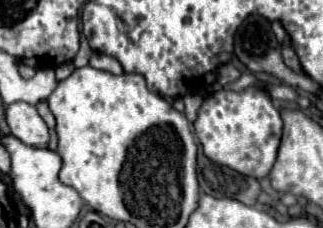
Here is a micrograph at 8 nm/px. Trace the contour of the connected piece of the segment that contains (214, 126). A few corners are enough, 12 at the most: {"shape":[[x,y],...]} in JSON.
{"shape":[[262,89],[206,97],[192,127],[210,161],[262,179],[280,111]]}

